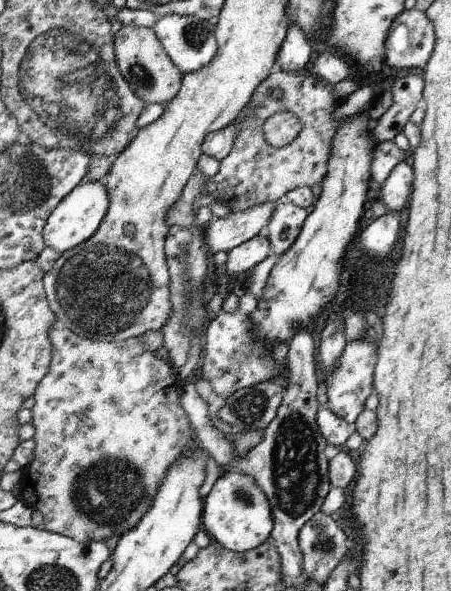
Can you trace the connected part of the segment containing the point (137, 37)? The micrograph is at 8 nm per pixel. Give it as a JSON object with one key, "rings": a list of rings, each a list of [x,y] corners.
{"rings":[[[125,25],[114,34],[116,65],[133,90],[146,105],[165,104],[175,98],[181,88],[182,72],[169,58],[152,28]]]}

